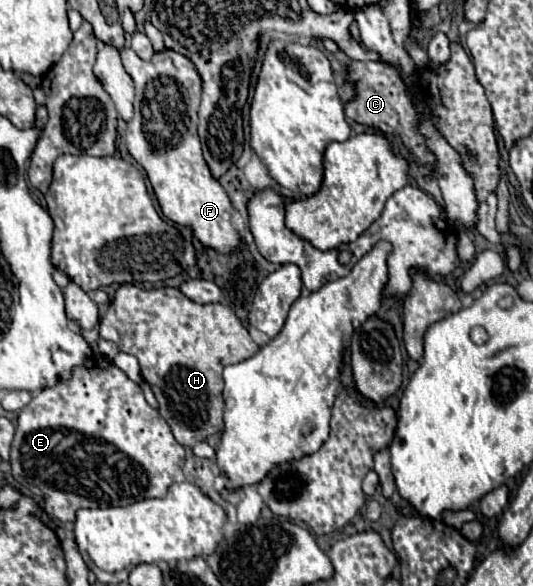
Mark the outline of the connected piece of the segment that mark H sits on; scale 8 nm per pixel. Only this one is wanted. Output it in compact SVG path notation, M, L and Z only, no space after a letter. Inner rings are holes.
M122 284L104 318L100 320L100 336L104 340L112 340L120 346L122 352L132 354L140 362L142 378L150 384L158 404L160 404L160 416L168 422L172 434L182 446L194 446L202 440L206 440L210 434L216 434L224 428L222 414L224 414L224 402L222 402L222 368L226 364L242 362L250 356L254 356L260 346L250 338L246 326L234 316L234 312L224 304L196 304L192 300L186 300L182 292L176 288L164 286L154 290L142 290L134 284Z

